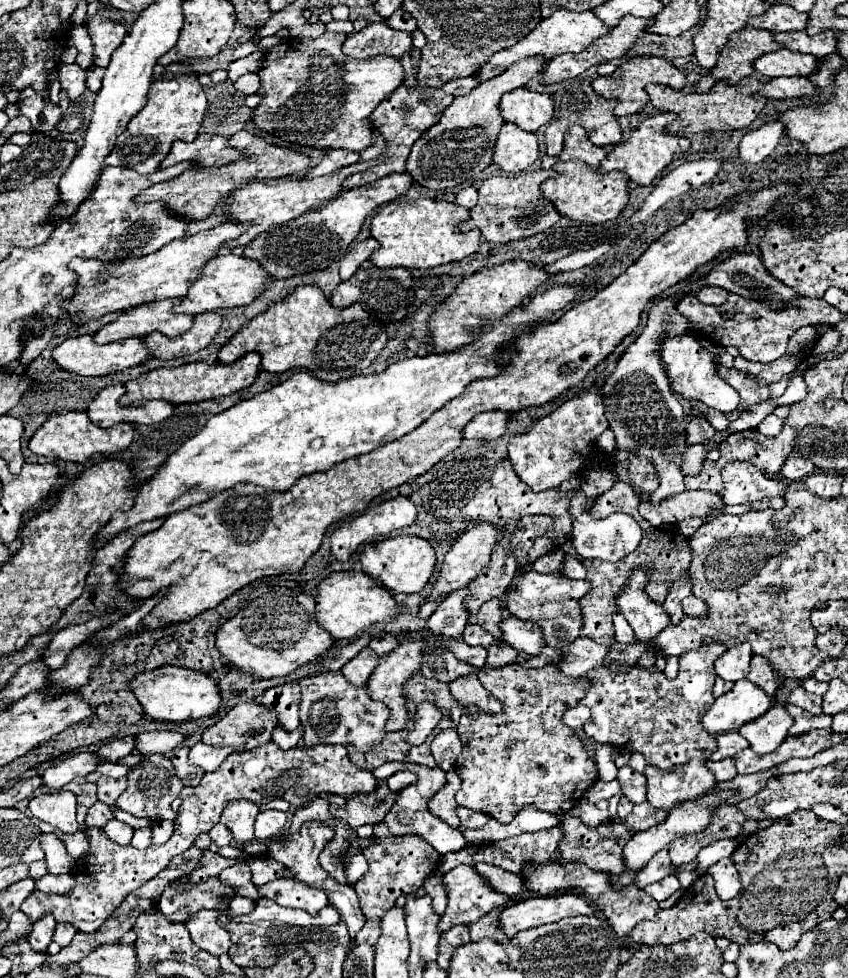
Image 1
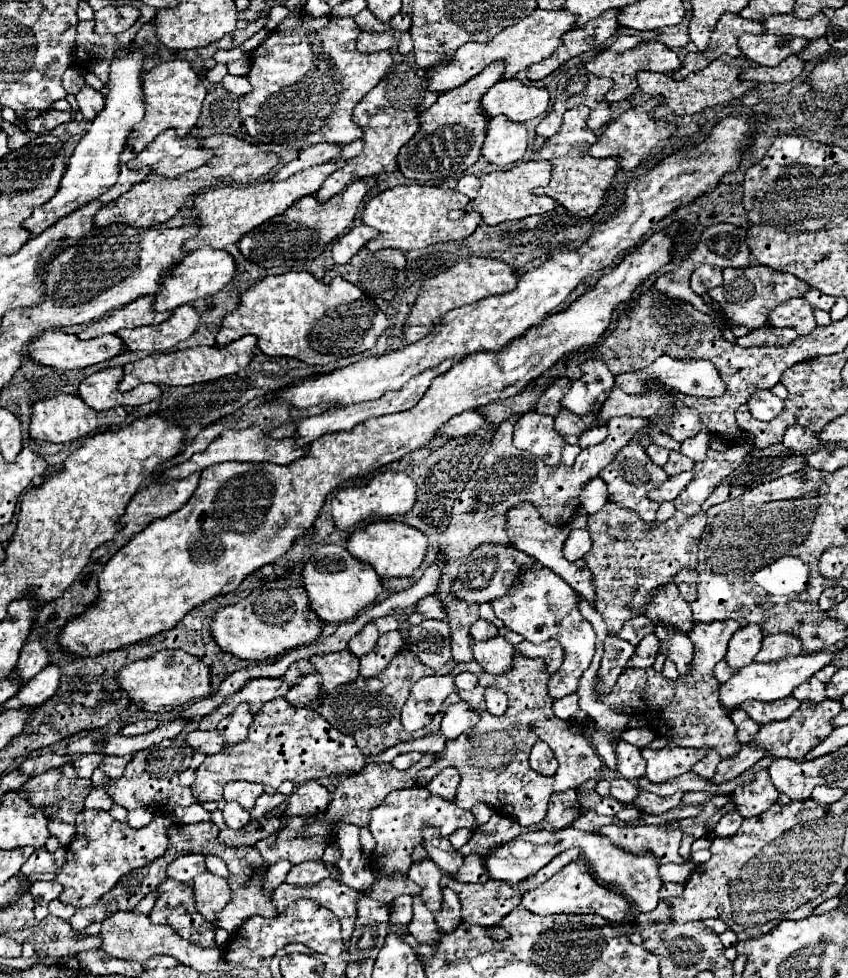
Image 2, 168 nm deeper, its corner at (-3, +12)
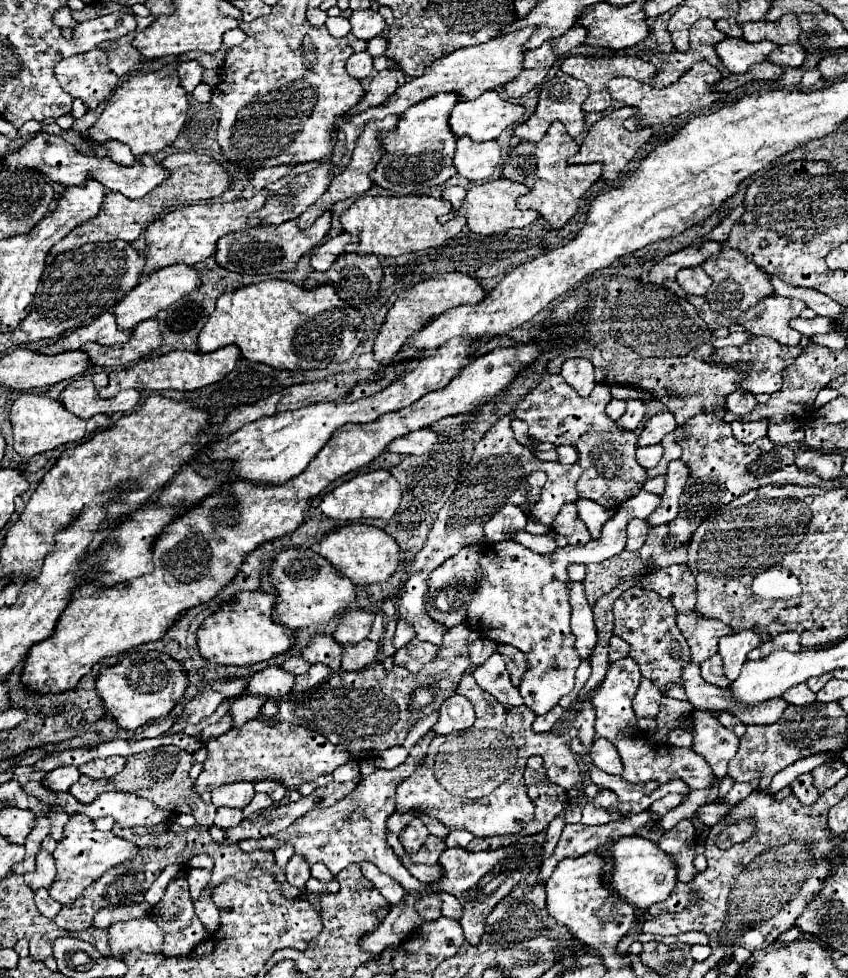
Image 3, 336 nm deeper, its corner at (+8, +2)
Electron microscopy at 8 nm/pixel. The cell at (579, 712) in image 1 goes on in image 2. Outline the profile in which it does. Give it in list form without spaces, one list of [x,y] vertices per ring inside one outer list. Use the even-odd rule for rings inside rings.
[[[571,693],[571,695],[563,697],[563,699],[553,701],[553,713],[555,713],[555,717],[559,717],[559,719],[569,719],[575,711],[579,711],[577,701],[579,701],[577,693]]]

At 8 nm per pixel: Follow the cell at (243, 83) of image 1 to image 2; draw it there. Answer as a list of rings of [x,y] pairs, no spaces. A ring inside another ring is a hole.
[[[239,59],[239,61],[229,61],[227,63],[227,69],[231,75],[239,75],[239,77],[245,77],[249,73],[249,61],[247,59]]]

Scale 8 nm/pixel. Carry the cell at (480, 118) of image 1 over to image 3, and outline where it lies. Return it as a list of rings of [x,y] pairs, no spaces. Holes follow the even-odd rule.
[[[440,93],[404,111],[396,131],[382,133],[380,137],[386,147],[386,155],[372,171],[374,183],[394,195],[420,195],[456,175],[456,167],[452,163],[452,155],[456,153],[456,135],[450,131],[448,117],[460,99],[462,97],[456,93]]]

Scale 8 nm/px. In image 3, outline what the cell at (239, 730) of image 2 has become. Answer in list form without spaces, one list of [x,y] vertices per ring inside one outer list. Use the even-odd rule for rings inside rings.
[[[240,697],[230,705],[230,717],[232,717],[232,727],[240,729],[246,721],[254,719],[260,713],[260,707],[264,705],[266,699],[260,697]]]

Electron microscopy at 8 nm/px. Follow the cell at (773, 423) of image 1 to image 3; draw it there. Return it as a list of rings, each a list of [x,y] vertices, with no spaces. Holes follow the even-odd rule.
[[[740,389],[740,391],[734,391],[732,395],[728,395],[728,403],[726,403],[726,407],[728,407],[728,411],[730,413],[734,413],[734,415],[748,415],[754,407],[756,407],[756,397],[750,393],[750,391],[744,391],[744,389]]]

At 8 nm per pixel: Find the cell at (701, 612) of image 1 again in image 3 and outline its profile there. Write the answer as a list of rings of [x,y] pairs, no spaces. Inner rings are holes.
[[[672,565],[664,571],[652,571],[642,579],[642,587],[670,599],[678,613],[688,613],[696,605],[696,581],[686,565]]]

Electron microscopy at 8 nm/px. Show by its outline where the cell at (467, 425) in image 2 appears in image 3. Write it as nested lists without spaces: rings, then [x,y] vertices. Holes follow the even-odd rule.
[[[420,429],[412,431],[412,435],[404,435],[388,445],[388,451],[394,453],[408,453],[408,455],[424,455],[432,451],[432,447],[438,443],[440,433],[434,433],[432,429]]]

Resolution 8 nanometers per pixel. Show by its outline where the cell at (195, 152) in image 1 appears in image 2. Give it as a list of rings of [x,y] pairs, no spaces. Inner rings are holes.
[[[173,129],[163,131],[147,149],[129,161],[129,169],[149,167],[151,173],[161,177],[177,177],[185,171],[205,165],[213,151],[201,149],[201,139],[177,137]]]

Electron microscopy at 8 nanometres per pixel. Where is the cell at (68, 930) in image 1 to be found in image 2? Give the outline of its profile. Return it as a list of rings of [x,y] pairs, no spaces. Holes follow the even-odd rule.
[[[55,899],[55,901],[51,901],[51,905],[49,905],[49,913],[55,915],[55,917],[61,917],[61,919],[65,919],[65,921],[69,921],[69,917],[75,913],[75,907],[73,907],[73,905],[67,905],[67,903],[61,903],[59,899]]]

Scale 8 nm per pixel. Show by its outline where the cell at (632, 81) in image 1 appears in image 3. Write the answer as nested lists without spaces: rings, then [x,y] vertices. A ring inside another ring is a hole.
[[[572,55],[572,57],[566,57],[560,65],[560,69],[564,73],[570,73],[572,69],[572,77],[584,81],[590,89],[590,95],[588,99],[584,101],[582,109],[584,111],[604,111],[612,105],[612,97],[608,93],[608,81],[614,79],[614,77],[632,77],[632,79],[638,79],[638,81],[650,81],[658,69],[656,65],[648,63],[648,61],[642,61],[638,57],[628,57],[628,55],[602,55],[602,57],[584,57],[584,55]]]

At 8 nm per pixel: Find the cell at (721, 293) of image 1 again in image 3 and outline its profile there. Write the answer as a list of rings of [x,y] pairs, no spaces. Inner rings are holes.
[[[692,267],[692,269],[682,269],[676,275],[676,281],[684,289],[686,295],[706,295],[708,287],[712,285],[712,279],[704,273],[702,267]]]

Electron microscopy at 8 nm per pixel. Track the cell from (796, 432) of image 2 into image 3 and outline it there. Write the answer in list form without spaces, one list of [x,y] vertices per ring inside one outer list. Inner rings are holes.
[[[782,423],[782,425],[772,425],[768,427],[768,437],[770,441],[784,445],[784,443],[802,443],[804,441],[804,427],[800,423]]]

